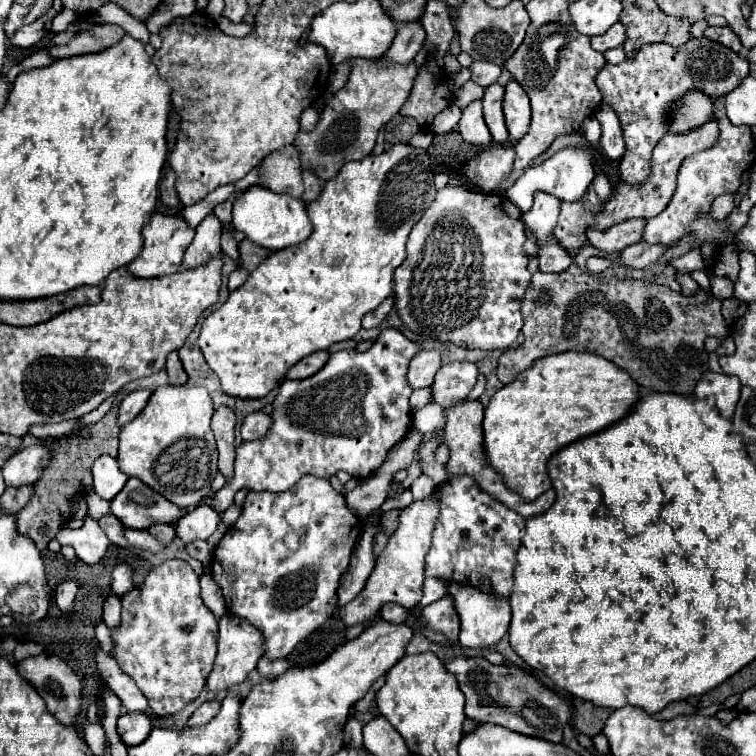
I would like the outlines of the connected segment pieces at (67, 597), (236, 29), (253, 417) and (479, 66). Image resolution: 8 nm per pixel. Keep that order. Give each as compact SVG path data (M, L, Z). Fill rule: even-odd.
M64 581L56 587L56 605L60 609L60 615L62 617L68 617L74 609L74 599L76 599L76 591L78 591L78 585L74 581Z
M225 17L216 22L218 28L227 35L235 37L244 37L250 34L254 29L254 23L232 23Z
M262 411L250 413L244 419L242 427L240 427L240 435L242 435L244 441L256 441L256 439L260 439L260 437L264 437L268 433L270 423L272 423L272 417L270 415L266 415Z
M474 61L470 65L470 71L472 71L472 81L482 87L496 83L496 79L500 77L500 67L488 61Z

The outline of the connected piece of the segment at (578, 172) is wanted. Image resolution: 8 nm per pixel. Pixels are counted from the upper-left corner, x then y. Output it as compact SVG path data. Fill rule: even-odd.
M564 147L558 153L554 153L552 157L548 157L546 161L542 161L540 165L526 167L522 177L504 195L522 213L526 213L530 209L530 197L534 197L536 191L550 193L550 195L558 197L560 201L580 201L584 191L592 183L592 179L594 179L594 157L592 157L592 153L586 149L580 149L580 147Z

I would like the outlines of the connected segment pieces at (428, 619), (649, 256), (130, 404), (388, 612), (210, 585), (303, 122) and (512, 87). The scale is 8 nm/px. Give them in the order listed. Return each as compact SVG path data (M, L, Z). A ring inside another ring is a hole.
M444 595L442 599L426 605L422 609L422 619L424 619L426 627L446 633L452 641L458 639L460 619L458 619L458 613L454 607L454 599L450 595Z
M634 243L634 245L628 245L620 255L620 263L626 267L626 269L644 269L648 267L650 263L654 263L662 253L666 251L666 247L660 247L660 245L646 245L646 243Z
M136 389L128 393L120 403L120 415L118 415L120 425L126 425L128 421L132 421L146 407L150 395L152 395L150 389Z
M390 603L390 605L384 605L384 607L382 607L382 611L380 611L380 617L382 617L384 621L388 621L388 623L394 623L394 625L398 625L398 623L404 623L404 621L406 621L406 617L408 617L408 611L406 611L404 607L400 607L400 605L394 605L394 603Z
M202 575L200 585L202 585L202 599L204 599L206 607L220 619L226 613L222 591L218 589L218 585L214 583L214 579L210 575Z
M308 107L304 113L302 113L302 119L300 119L300 129L302 131L310 131L314 129L314 125L318 123L318 111L314 107Z
M510 81L506 85L504 117L506 117L510 141L518 143L528 133L530 127L530 101L526 97L526 91L516 81Z

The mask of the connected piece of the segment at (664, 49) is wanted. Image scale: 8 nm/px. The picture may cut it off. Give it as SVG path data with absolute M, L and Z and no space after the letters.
M706 37L690 39L684 47L674 49L672 45L644 45L634 59L626 59L618 65L606 65L596 85L602 93L602 101L616 109L626 141L626 155L620 161L620 173L626 183L638 185L650 173L650 153L660 137L668 131L670 105L682 97L688 89L702 89L712 99L730 93L750 73L746 59L736 55L732 49L718 45Z

